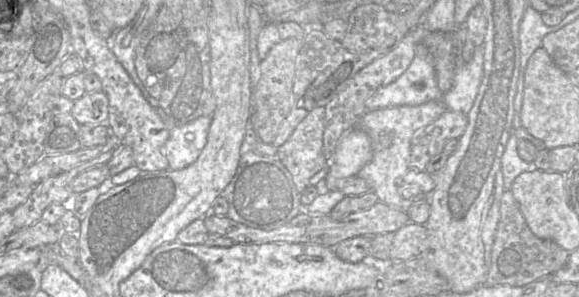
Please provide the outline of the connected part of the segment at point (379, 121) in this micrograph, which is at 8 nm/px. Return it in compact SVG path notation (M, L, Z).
M428 101L417 106L397 106L368 111L356 126L364 130L371 139L373 156L357 174L375 193L379 202L406 213L405 200L399 195L399 182L409 170L409 157L413 137L424 127L448 111L439 101Z

